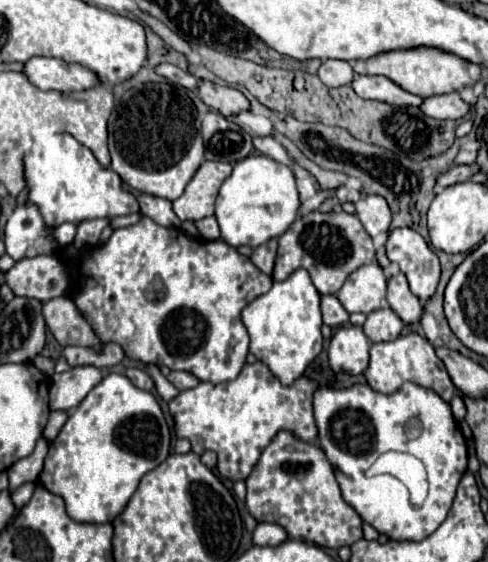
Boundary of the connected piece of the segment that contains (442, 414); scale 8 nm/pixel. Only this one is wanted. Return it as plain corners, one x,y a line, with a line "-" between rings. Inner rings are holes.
413,382
403,384
393,394
375,392
367,384
353,384
353,386
341,388
341,390
321,386
315,390
313,410
315,410
317,430
319,430
317,442
335,468
335,476
341,486
343,500
361,516
363,522
369,522
379,534
385,534
391,540
423,540
423,536
429,536
431,532
435,532
435,528
439,528
439,524
447,518
451,502
455,498
455,488
457,488
463,472
467,470
465,438
451,414
451,406
445,400
441,400
433,390
427,390
-
389,450
407,452
425,462
427,476
429,476
429,494
427,494
427,500
423,506
411,508
407,488
394,477
388,474
370,478
365,476
367,468
371,468
371,464
383,452
389,452

